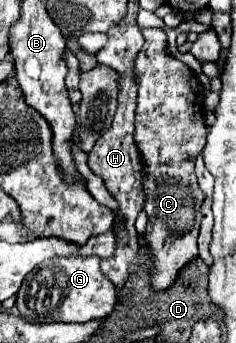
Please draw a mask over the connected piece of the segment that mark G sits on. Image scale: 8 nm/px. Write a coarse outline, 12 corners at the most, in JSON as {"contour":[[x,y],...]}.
{"contour":[[54,258],[28,272],[28,322],[106,318],[118,292],[100,258]]}

